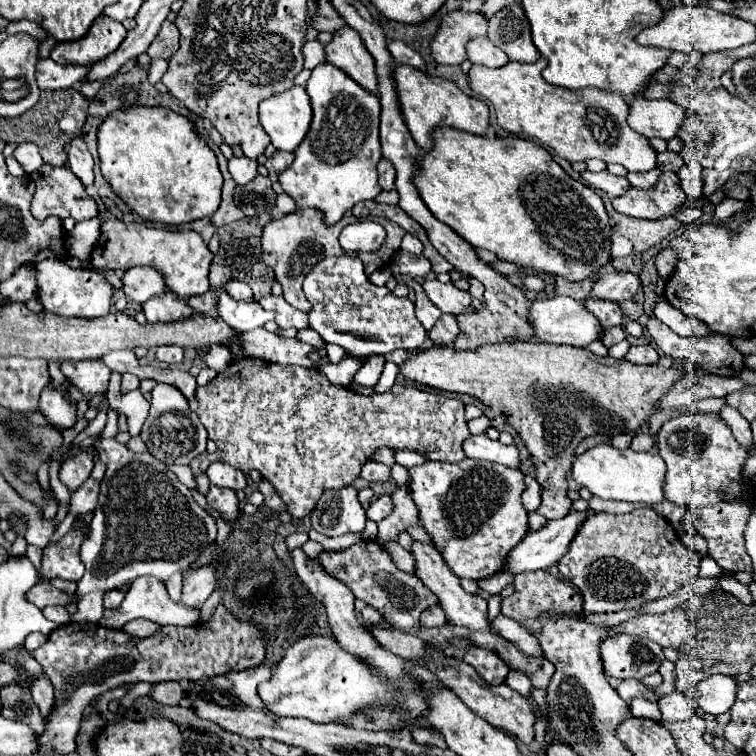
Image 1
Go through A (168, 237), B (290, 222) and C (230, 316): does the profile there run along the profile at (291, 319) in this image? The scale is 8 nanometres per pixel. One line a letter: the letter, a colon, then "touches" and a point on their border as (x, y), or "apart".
A: apart
B: touches (292, 305)
C: touches (265, 310)

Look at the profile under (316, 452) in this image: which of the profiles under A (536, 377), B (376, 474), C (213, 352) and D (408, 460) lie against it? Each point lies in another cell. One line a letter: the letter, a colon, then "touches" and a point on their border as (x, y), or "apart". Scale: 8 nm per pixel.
A: touches (449, 393)
B: touches (362, 467)
C: touches (226, 367)
D: touches (413, 451)

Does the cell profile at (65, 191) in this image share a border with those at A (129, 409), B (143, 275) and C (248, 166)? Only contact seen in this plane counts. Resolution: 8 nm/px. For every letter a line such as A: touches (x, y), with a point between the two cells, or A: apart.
A: apart
B: apart
C: apart

